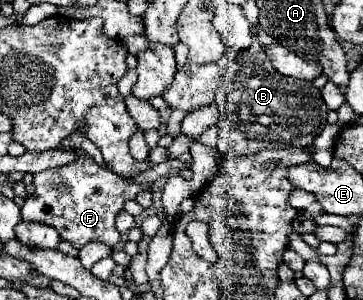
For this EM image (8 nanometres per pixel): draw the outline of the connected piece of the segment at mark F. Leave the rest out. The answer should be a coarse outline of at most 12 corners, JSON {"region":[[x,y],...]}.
{"region":[[74,163],[36,173],[22,219],[76,249],[120,241],[114,217],[148,187]]}

